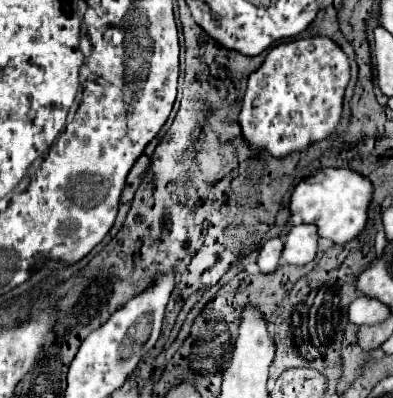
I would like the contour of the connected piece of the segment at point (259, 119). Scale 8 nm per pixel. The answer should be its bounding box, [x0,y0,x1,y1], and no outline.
[240,37,350,157]

